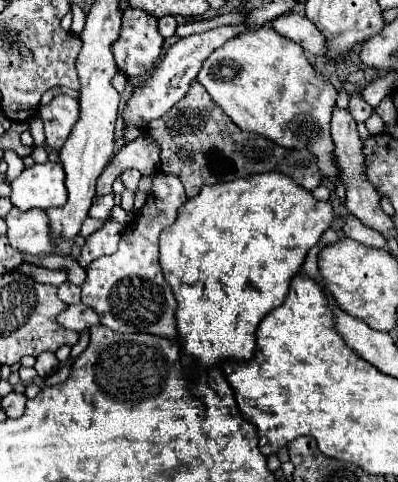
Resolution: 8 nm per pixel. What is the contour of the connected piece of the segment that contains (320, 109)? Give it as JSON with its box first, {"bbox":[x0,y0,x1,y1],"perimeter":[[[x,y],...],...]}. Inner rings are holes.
{"bbox":[198,25,340,183],"perimeter":[[[270,25],[248,29],[238,37],[226,41],[220,49],[216,49],[202,65],[198,73],[198,81],[206,87],[210,97],[222,107],[222,111],[242,129],[264,135],[288,149],[310,149],[318,157],[318,165],[322,167],[322,175],[336,183],[340,179],[338,165],[334,161],[334,143],[330,137],[330,119],[332,109],[336,105],[338,92],[332,83],[324,79],[324,75],[316,73],[310,61],[306,59],[302,47],[282,35],[278,35]]]}

